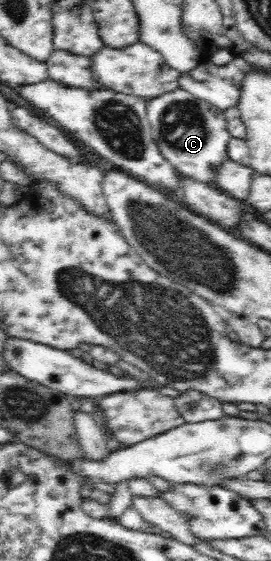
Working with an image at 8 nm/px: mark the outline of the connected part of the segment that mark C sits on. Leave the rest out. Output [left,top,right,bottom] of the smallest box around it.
[146,87,232,188]

